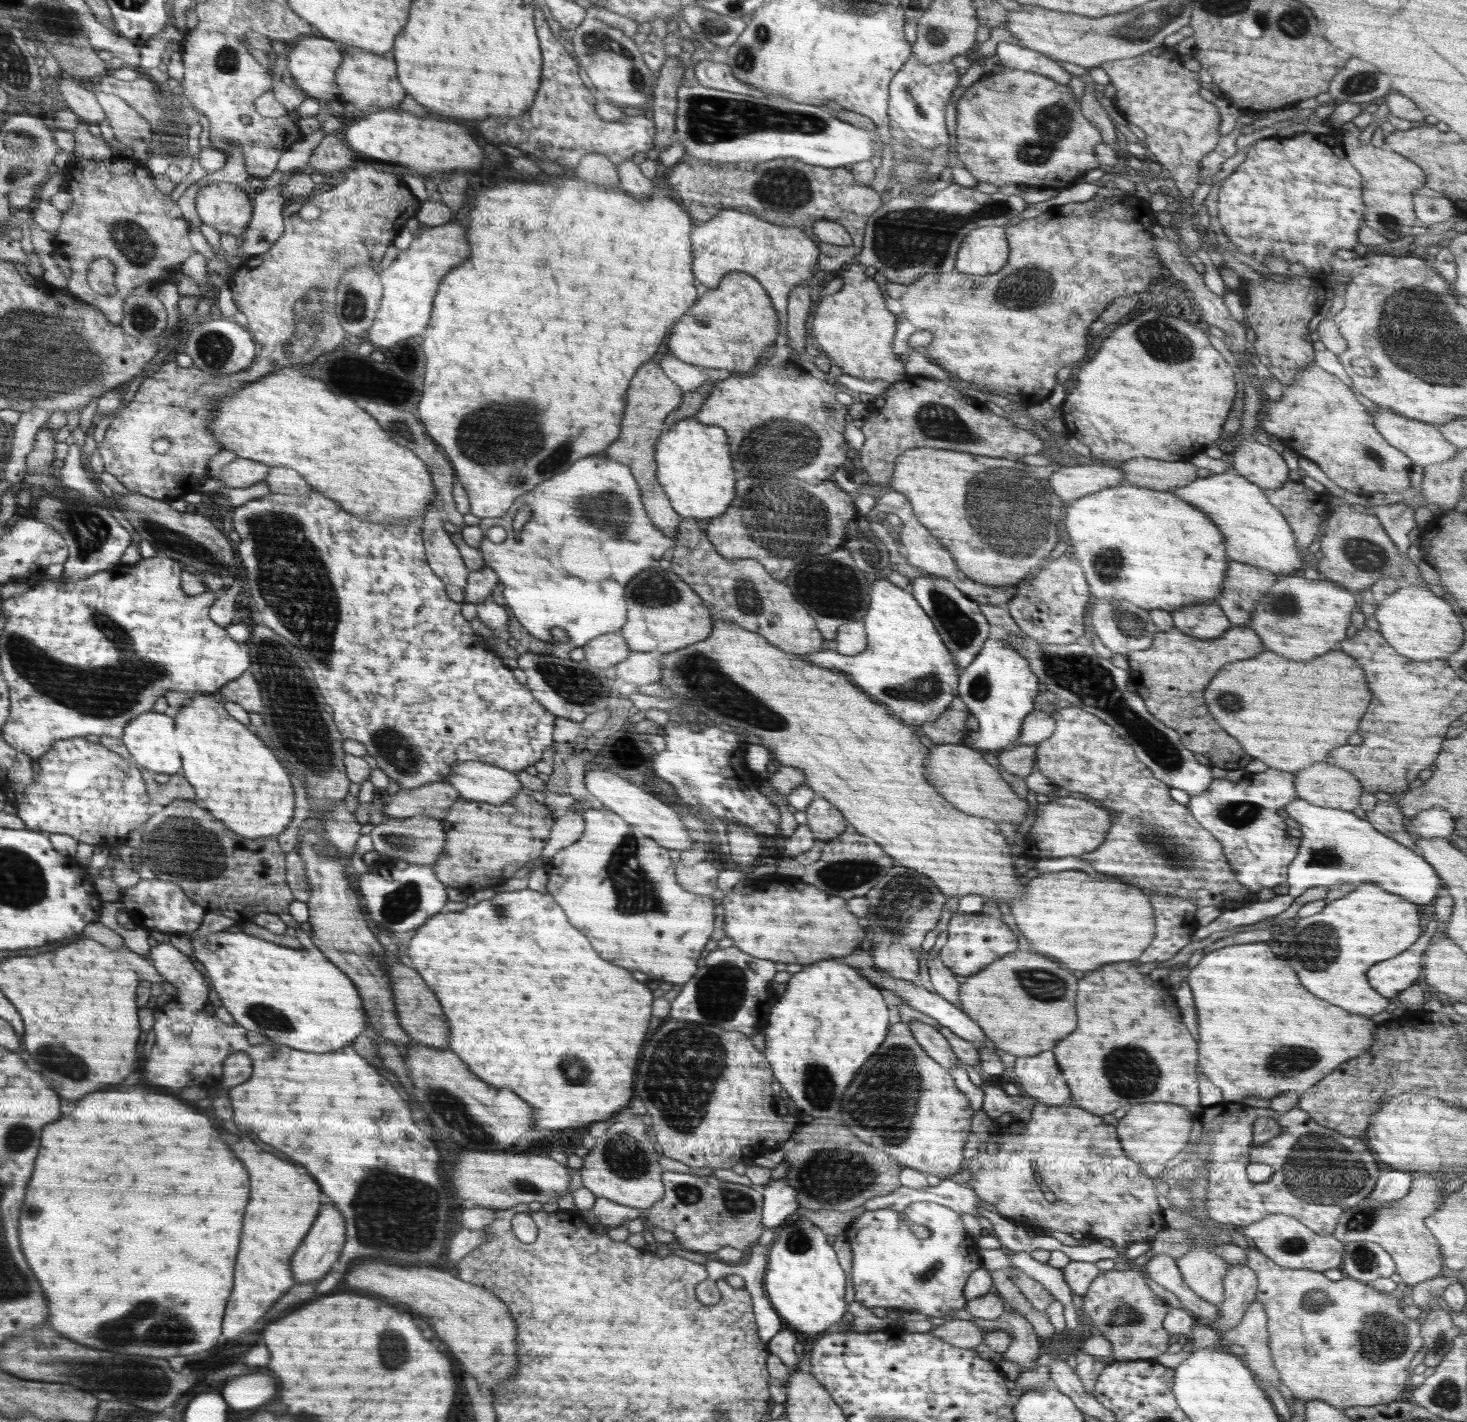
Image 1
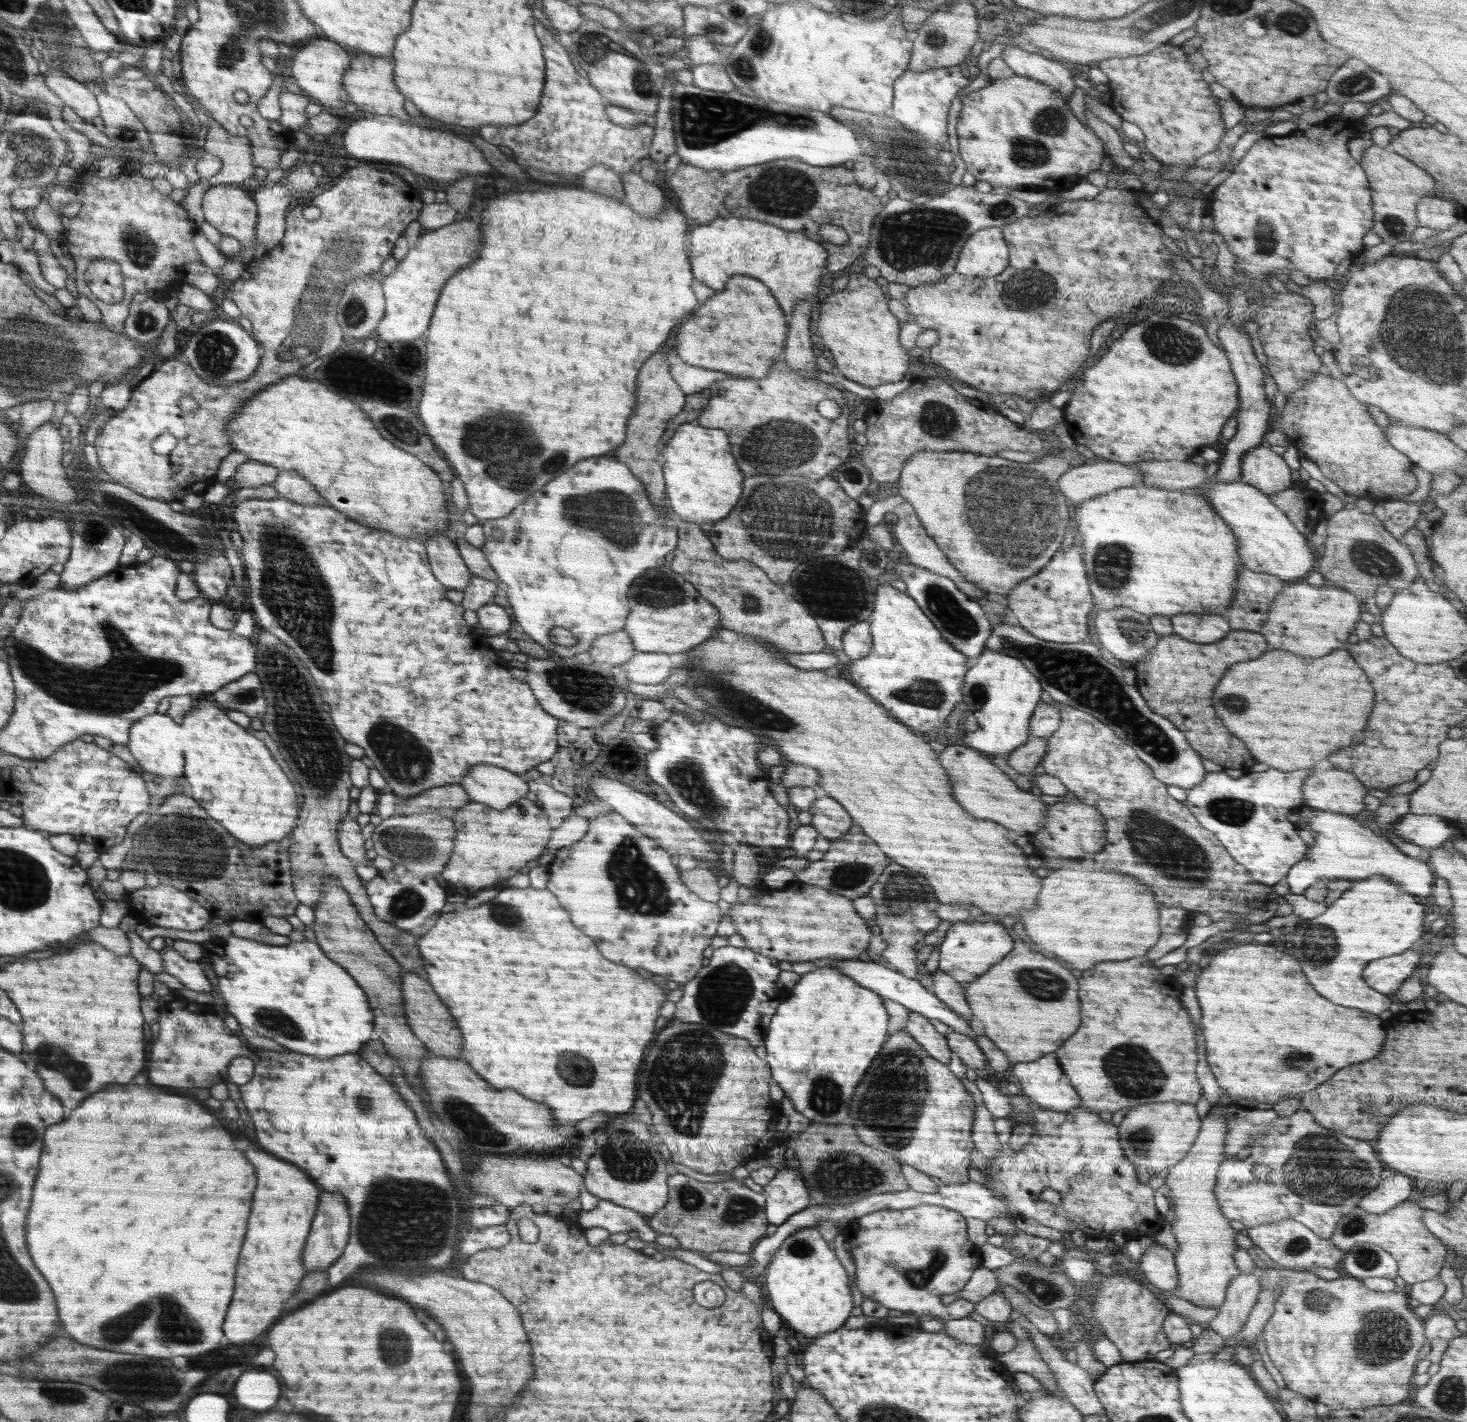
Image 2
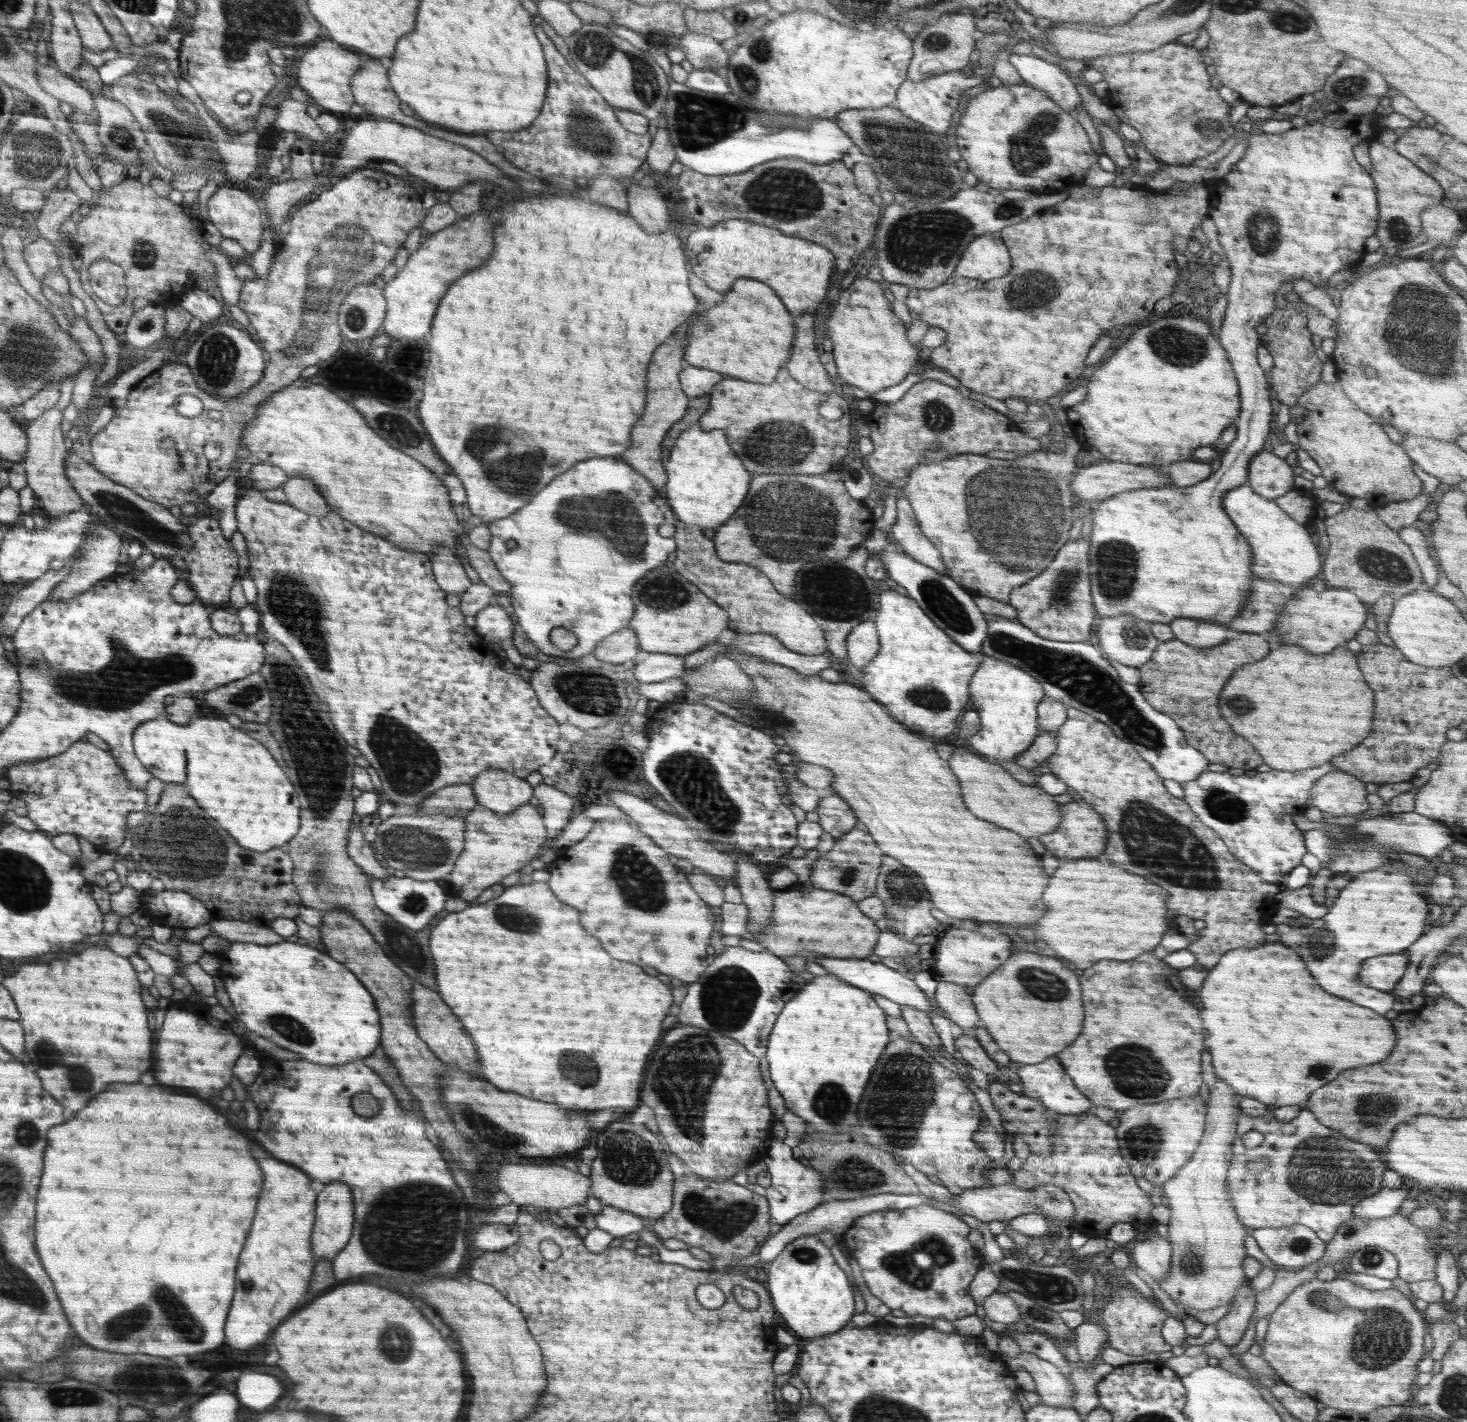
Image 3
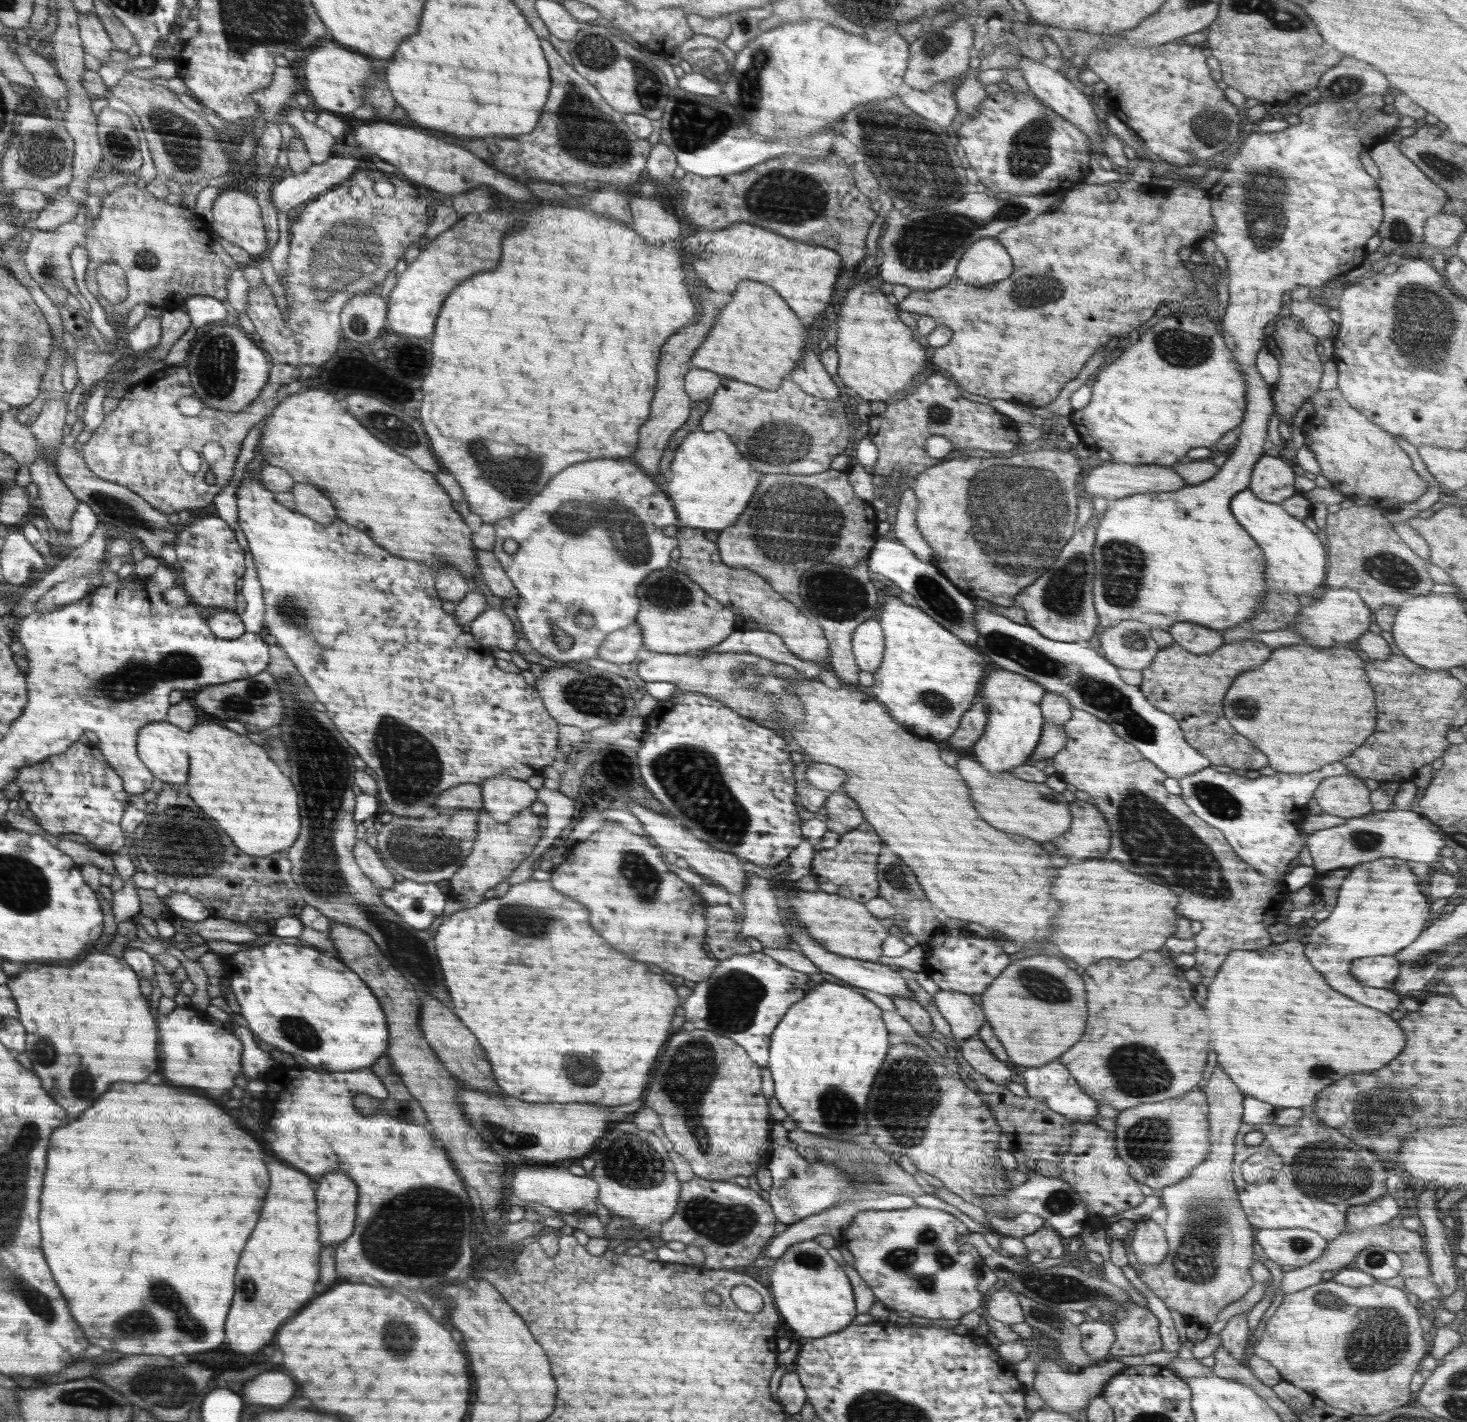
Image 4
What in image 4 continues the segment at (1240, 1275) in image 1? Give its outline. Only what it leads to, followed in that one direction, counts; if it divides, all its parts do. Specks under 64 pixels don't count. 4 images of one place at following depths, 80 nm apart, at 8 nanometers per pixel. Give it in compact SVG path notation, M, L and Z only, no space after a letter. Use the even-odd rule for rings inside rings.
M1244 1312L1243 1314L1238 1314L1230 1318L1230 1320L1226 1322L1224 1329L1219 1332L1221 1347L1225 1348L1229 1352L1229 1355L1233 1356L1235 1360L1243 1364L1247 1362L1251 1350L1250 1330L1247 1326L1248 1314L1249 1312Z

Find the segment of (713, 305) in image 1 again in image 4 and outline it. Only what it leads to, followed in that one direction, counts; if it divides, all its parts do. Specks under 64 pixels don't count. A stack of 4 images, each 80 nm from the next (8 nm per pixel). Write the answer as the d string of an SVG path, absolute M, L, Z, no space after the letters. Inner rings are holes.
M739 282L733 294L732 302L722 308L716 320L712 338L700 346L700 354L692 362L696 362L696 368L706 368L764 390L778 390L782 378L799 364L808 330L777 292L762 282Z

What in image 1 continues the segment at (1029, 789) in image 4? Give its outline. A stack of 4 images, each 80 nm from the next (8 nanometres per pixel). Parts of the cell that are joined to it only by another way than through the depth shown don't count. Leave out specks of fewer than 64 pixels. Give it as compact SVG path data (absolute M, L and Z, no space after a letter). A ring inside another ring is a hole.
M942 744L929 748L929 757L922 764L928 784L932 784L938 794L942 794L949 804L954 804L960 811L992 820L995 822L1015 822L1021 824L1028 812L1026 799L1018 798L1012 788L1002 780L997 769L984 760L982 753L964 745Z

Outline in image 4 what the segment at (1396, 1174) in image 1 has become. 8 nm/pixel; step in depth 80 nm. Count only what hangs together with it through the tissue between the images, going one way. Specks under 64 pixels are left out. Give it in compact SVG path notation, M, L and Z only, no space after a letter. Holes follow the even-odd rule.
M1385 1194L1374 1202L1351 1206L1347 1210L1345 1230L1364 1230L1379 1224L1386 1224L1398 1216L1402 1201Z

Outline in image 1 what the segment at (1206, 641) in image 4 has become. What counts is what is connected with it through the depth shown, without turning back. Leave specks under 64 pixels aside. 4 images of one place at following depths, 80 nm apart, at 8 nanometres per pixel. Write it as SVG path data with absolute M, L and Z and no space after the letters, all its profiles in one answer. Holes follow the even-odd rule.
M1214 601L1191 603L1171 612L1173 626L1194 638L1218 638L1228 630L1229 620Z

